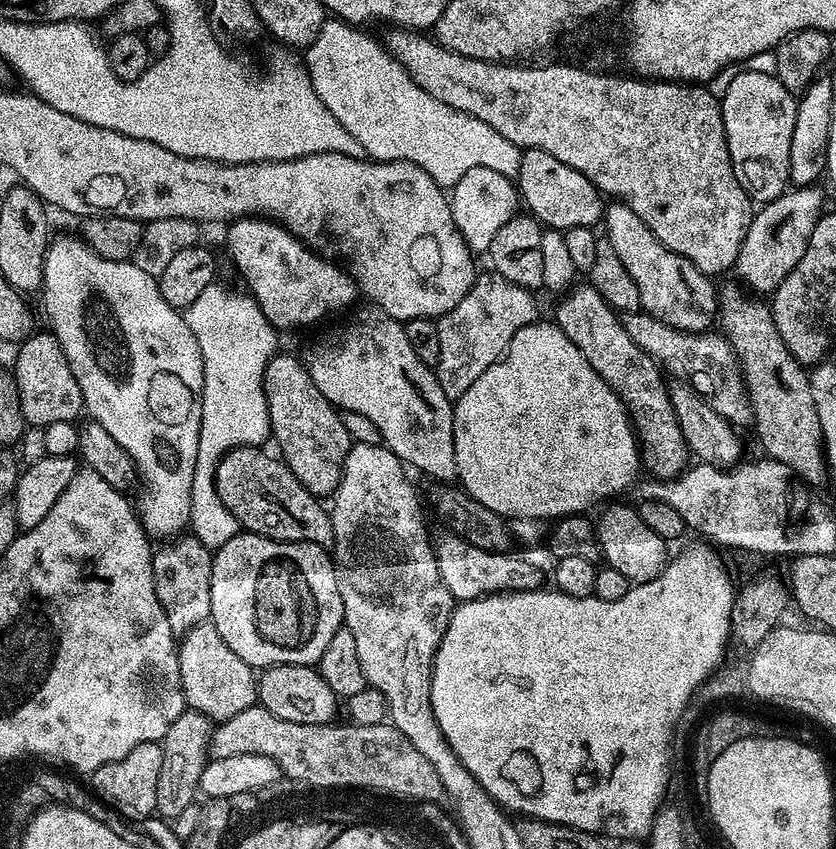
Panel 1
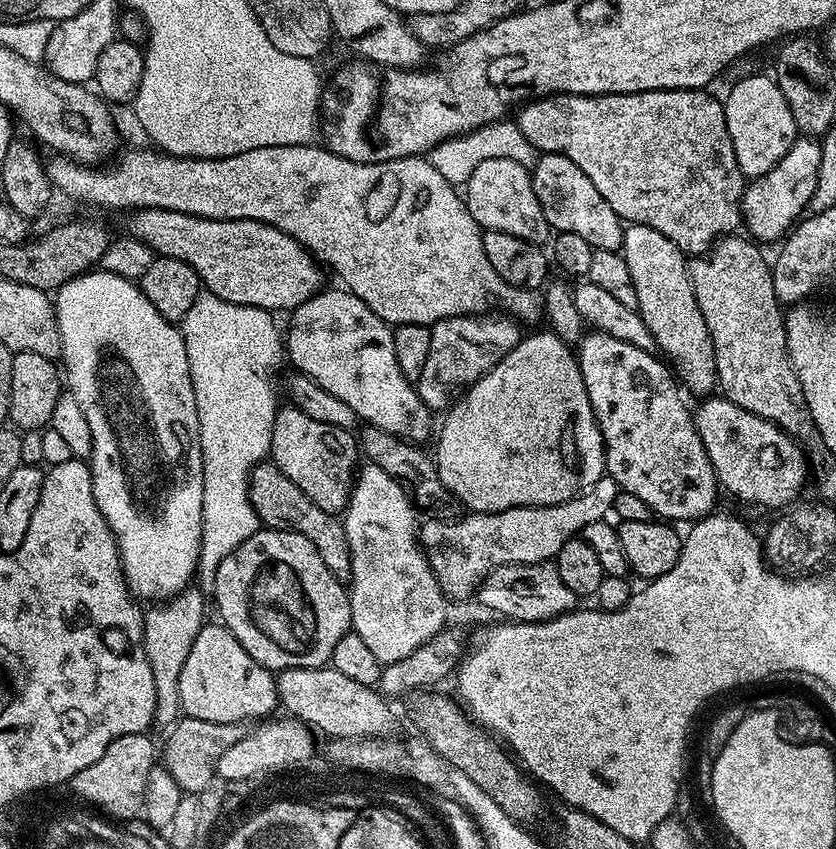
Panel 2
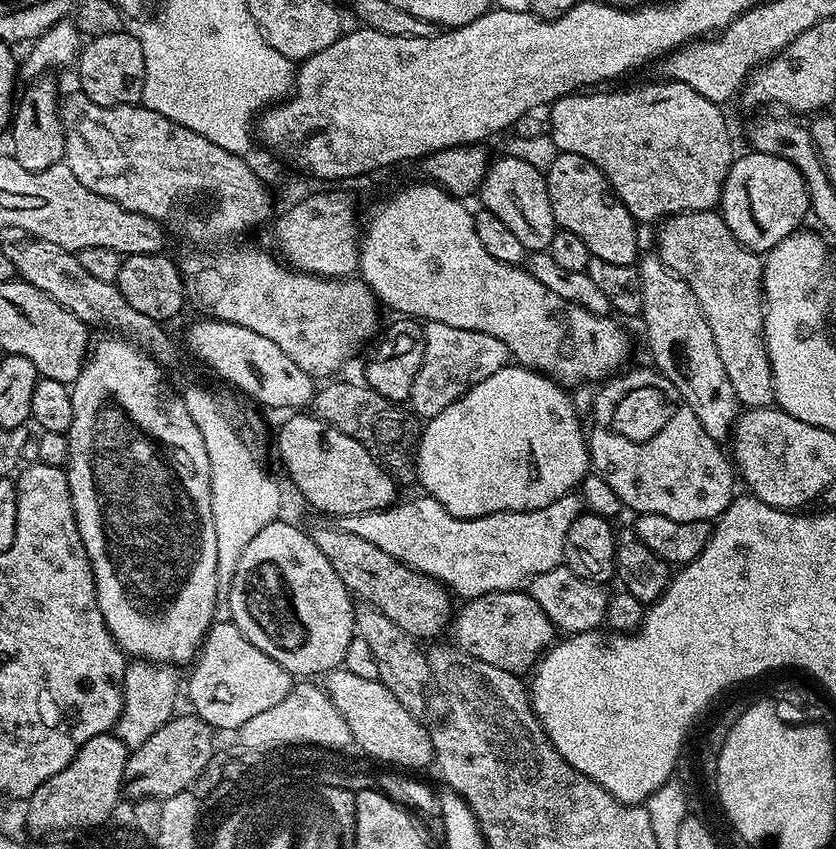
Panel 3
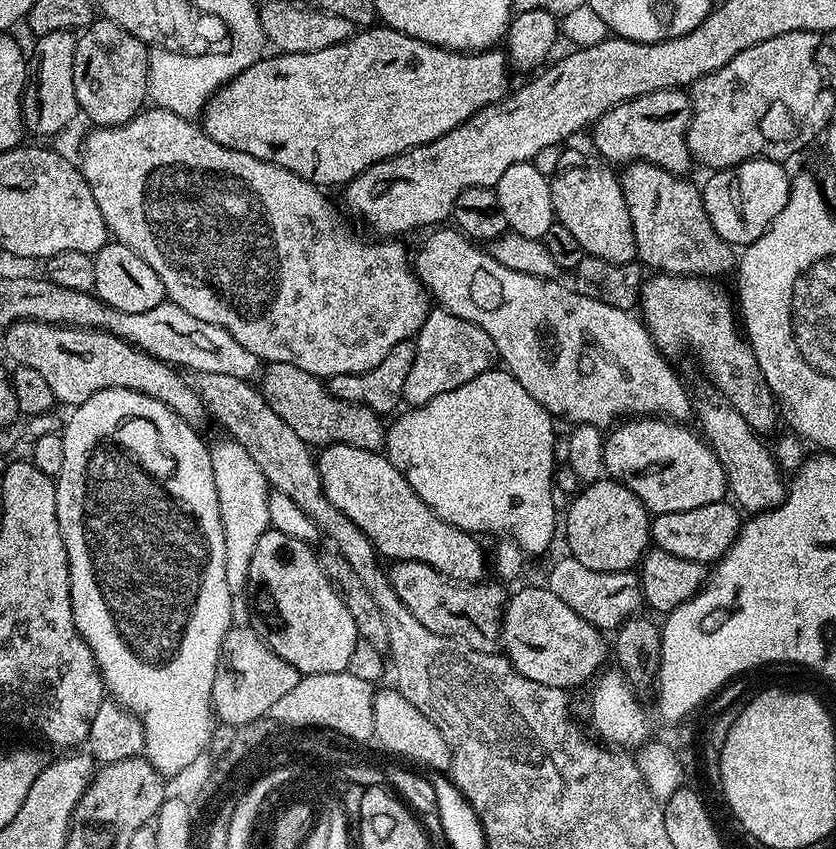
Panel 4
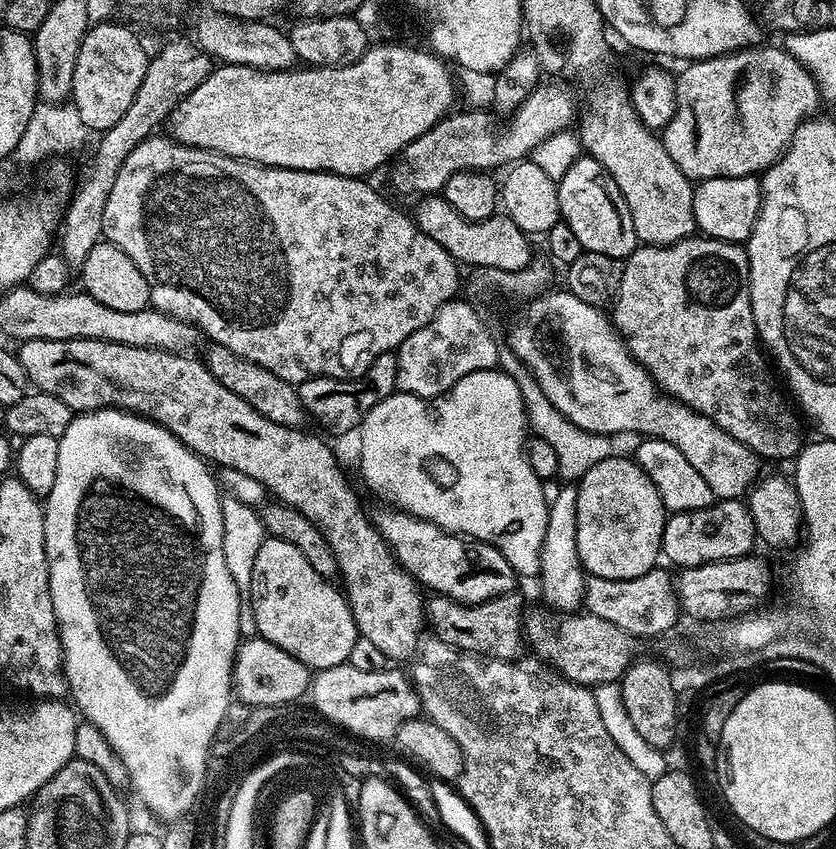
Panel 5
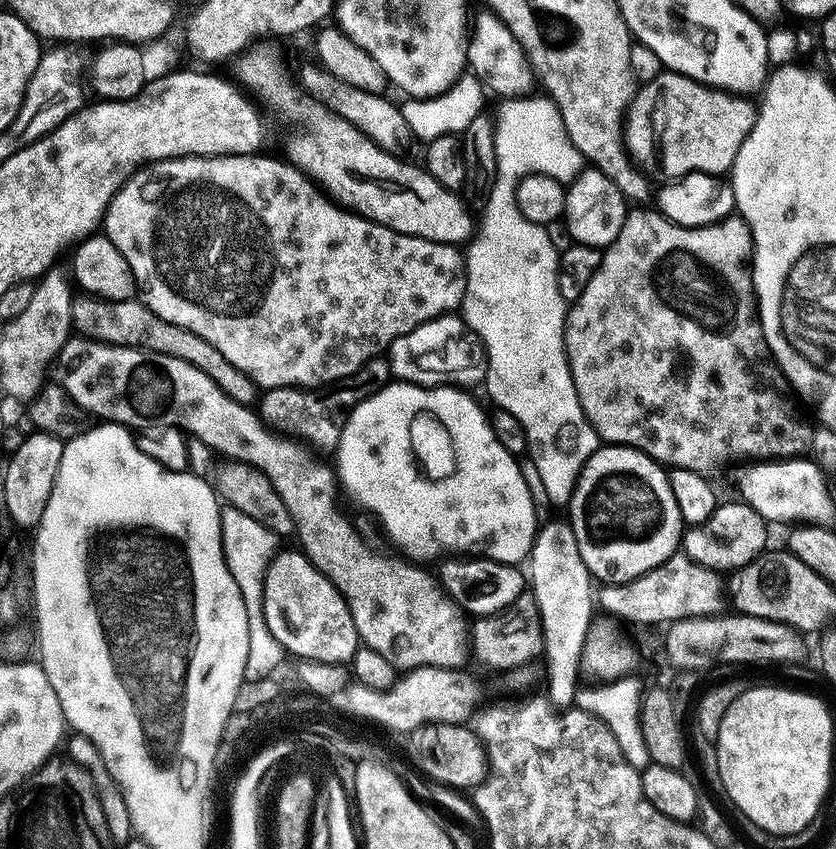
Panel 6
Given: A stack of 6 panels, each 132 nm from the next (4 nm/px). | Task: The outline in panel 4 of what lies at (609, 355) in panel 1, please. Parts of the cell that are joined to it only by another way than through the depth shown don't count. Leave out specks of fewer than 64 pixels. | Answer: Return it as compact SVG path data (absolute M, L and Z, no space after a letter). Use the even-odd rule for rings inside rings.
M628 418L607 433L604 441L605 473L619 484L626 485L649 513L698 510L698 506L710 506L710 502L718 502L729 495L722 462L718 462L712 449L699 435L691 436L684 428L687 427L683 423L667 418Z

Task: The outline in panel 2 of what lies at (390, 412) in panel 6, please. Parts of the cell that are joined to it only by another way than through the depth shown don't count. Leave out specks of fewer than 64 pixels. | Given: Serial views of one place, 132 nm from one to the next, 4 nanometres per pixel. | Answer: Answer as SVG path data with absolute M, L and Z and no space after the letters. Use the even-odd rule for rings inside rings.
M551 330L536 332L533 336L525 335L521 338L514 346L514 350L510 350L510 354L506 354L506 358L502 358L502 362L498 362L493 366L473 388L469 388L451 408L447 409L444 418L444 425L441 428L439 425L438 428L440 441L436 444L436 452L434 451L436 469L442 478L442 482L450 489L457 501L463 507L465 504L468 507L465 509L472 512L501 512L511 508L554 506L558 502L566 502L570 498L580 495L582 490L594 486L594 482L598 482L598 478L606 475L602 430L598 426L596 415L590 406L590 398L586 394L586 382L582 378L577 353L564 344L562 338L556 336Z

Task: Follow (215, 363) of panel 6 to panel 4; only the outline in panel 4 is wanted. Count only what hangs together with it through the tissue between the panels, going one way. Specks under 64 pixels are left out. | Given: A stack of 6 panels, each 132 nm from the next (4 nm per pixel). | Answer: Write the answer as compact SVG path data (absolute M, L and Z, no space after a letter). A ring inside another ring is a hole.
M286 362L268 364L258 377L258 389L270 410L309 446L349 444L371 452L380 452L385 447L386 424L380 421L383 420L381 413L364 404L350 404L342 398L334 398L321 377L306 374L306 370L298 370L298 366Z

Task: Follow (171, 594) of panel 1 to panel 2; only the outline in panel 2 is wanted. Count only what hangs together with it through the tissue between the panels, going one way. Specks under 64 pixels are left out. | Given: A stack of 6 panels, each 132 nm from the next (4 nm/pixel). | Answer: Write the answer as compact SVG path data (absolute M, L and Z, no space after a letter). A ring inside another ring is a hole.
M189 586L183 588L177 596L170 596L144 612L144 649L150 662L150 670L154 670L157 725L171 726L181 715L178 678L182 674L186 657L190 654L190 646L194 646L194 638L198 638L205 626L204 603L206 597L199 587Z

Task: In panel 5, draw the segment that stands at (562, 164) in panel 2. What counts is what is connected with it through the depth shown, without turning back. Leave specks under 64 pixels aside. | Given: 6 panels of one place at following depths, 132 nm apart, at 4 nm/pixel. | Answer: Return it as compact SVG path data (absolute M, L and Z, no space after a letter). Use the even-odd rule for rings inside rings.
M581 154L556 185L558 206L562 223L574 230L578 242L582 242L585 252L606 254L610 258L623 261L636 247L638 241L630 210L614 186L614 178L592 156Z

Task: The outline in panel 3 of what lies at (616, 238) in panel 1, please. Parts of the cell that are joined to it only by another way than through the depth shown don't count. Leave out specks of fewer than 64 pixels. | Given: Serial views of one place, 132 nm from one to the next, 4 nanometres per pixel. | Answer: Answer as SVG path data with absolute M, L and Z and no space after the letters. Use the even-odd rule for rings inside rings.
M651 255L652 256L646 257L645 260L643 257L638 264L640 277L642 278L642 310L640 311L640 316L642 317L642 321L644 320L644 332L648 335L648 348L652 351L653 361L651 360L651 363L654 365L656 371L661 372L670 382L674 382L674 390L678 390L678 394L682 394L686 406L690 406L690 410L694 410L694 415L698 417L698 422L702 422L702 430L706 430L706 434L710 434L710 438L714 438L718 442L727 441L732 429L736 426L736 419L740 417L742 405L738 394L734 394L734 386L726 374L726 366L722 366L722 357L718 355L718 346L714 346L714 334L710 334L710 326L698 306L698 298L694 298L694 294L690 290L688 283L680 276L675 276L671 270L661 262L659 255Z

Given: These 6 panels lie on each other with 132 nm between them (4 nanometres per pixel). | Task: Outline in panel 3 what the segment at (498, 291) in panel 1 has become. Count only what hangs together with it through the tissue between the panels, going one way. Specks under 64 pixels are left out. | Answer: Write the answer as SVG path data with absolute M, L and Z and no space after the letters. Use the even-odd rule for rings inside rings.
M427 321L424 329L424 353L418 378L414 378L410 408L421 421L427 422L442 414L446 406L458 402L478 382L486 382L490 374L509 367L508 347L490 334L478 330L458 330L458 326L446 326L446 322Z

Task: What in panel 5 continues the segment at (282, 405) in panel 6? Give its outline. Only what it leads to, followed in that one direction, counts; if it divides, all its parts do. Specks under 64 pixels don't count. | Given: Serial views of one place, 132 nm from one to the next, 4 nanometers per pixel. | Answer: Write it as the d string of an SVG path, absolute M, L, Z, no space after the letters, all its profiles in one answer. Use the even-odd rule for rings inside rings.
M387 352L378 354L378 358L374 358L370 374L347 380L339 380L333 376L308 376L302 383L296 385L296 393L305 413L311 419L313 416L318 423L325 424L332 432L355 433L362 419L362 409L365 405L378 404L397 391L397 378L396 352Z

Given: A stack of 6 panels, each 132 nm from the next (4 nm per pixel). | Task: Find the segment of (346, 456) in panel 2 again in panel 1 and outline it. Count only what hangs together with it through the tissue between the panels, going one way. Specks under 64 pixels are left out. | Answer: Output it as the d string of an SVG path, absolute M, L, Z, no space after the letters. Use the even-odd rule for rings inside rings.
M283 354L273 356L264 371L264 393L272 427L271 439L274 444L276 440L277 446L280 447L279 455L284 463L298 478L298 482L302 482L302 486L310 490L312 496L331 497L342 478L346 454L352 449L354 443L346 430L341 413L324 397L322 390L314 386L314 378L310 378L308 365L301 357L299 360L296 356L283 356Z

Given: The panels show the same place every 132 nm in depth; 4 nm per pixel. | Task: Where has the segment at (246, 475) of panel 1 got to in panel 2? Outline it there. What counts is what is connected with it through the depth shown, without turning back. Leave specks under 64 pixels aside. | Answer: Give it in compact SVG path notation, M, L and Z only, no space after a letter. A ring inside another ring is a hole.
M261 462L257 464L248 478L248 493L250 502L258 514L261 525L264 528L283 528L285 532L297 532L302 534L302 538L310 538L322 554L322 562L335 574L340 581L344 582L351 577L352 559L348 553L348 543L344 537L344 526L339 515L322 510L282 474L282 470L277 464L271 462Z

